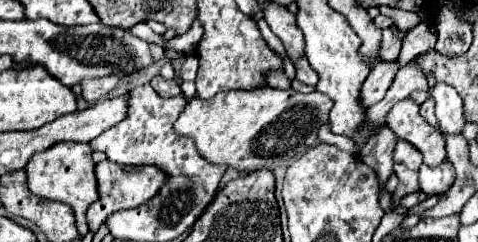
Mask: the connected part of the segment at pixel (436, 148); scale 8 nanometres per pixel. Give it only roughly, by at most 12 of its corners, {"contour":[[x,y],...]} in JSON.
{"contour":[[406,97],[390,109],[386,125],[412,143],[428,167],[446,159],[444,137]]}

